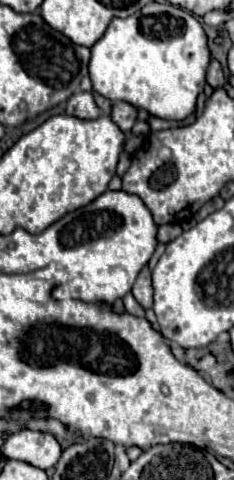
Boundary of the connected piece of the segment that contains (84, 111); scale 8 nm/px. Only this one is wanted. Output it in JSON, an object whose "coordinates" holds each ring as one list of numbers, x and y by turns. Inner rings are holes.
{"coordinates":[[77,92,69,98,67,102,67,114,83,118,83,120,93,120,101,114,93,100,93,92]]}

